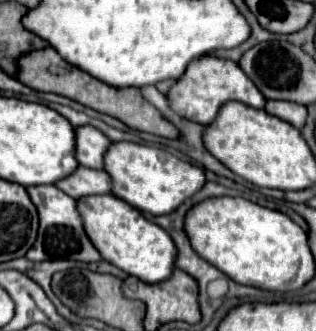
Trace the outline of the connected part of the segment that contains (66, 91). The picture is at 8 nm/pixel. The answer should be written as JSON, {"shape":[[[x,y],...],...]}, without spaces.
{"shape":[[[54,48],[48,50],[32,50],[32,54],[28,54],[28,58],[20,60],[20,74],[16,74],[16,80],[20,80],[22,84],[40,90],[40,92],[54,92],[60,96],[68,96],[70,100],[76,100],[96,112],[108,114],[118,118],[120,122],[124,122],[126,126],[140,130],[140,132],[150,132],[156,136],[164,136],[164,138],[178,138],[178,130],[176,126],[172,126],[150,102],[146,102],[140,96],[138,88],[114,88],[108,86],[96,78],[92,78],[90,74],[78,70],[76,66],[64,62],[58,52]]]}

